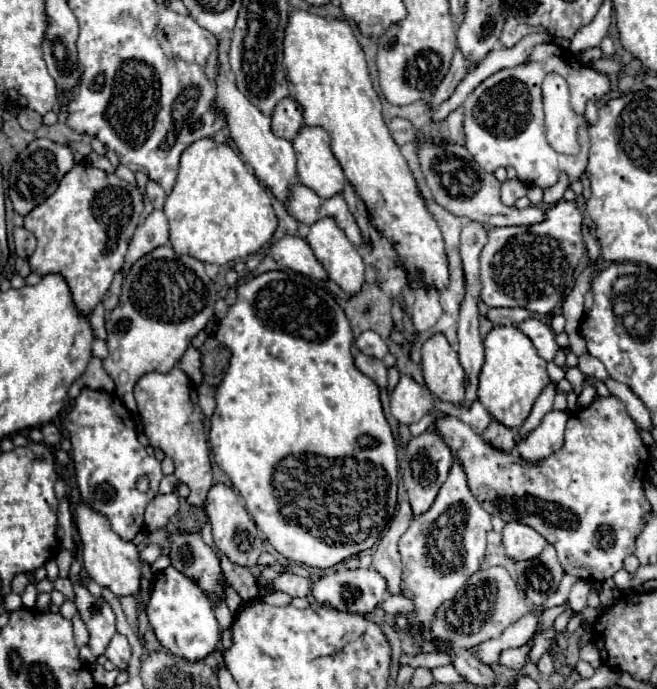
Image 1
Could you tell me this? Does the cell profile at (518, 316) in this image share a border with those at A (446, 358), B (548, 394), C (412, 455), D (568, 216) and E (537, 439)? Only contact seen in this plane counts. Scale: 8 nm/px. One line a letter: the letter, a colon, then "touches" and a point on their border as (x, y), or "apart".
A: apart
B: apart
C: apart
D: touches (514, 307)
E: apart

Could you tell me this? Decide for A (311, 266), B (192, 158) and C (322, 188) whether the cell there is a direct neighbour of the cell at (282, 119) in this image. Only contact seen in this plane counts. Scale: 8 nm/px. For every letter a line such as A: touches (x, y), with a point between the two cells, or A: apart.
A: apart
B: apart
C: touches (297, 132)

